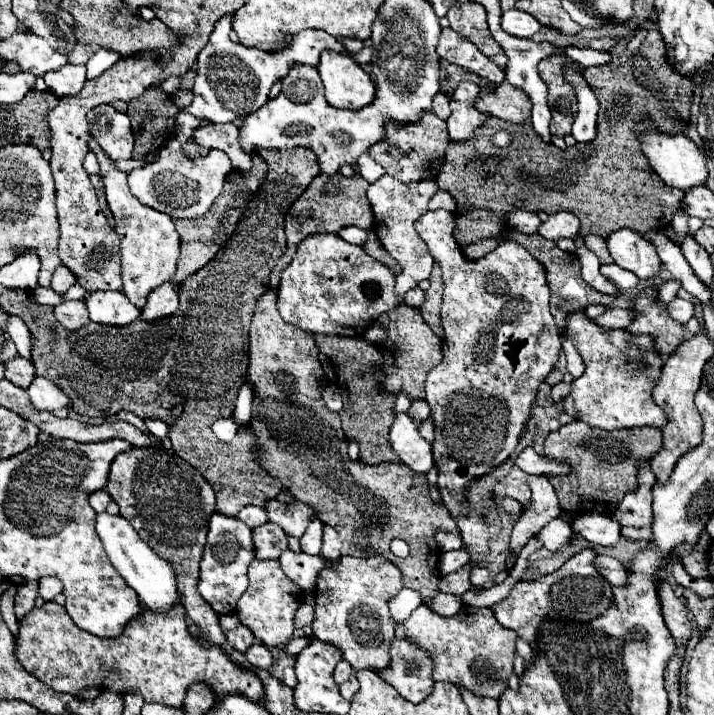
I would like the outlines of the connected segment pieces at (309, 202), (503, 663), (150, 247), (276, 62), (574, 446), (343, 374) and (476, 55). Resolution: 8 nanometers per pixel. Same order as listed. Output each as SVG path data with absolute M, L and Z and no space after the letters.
M336 173L332 177L330 175L318 175L310 183L310 187L288 209L288 215L286 215L288 249L270 273L270 289L278 289L280 273L290 265L294 251L302 239L316 235L316 233L338 233L342 227L348 227L348 225L358 225L362 229L372 227L374 213L372 213L368 199L366 199L366 189L368 189L368 181L362 179L360 175L354 175L354 177L344 177L340 173Z
M420 605L408 621L404 621L406 637L430 651L434 661L434 679L460 683L480 697L500 699L506 691L508 675L512 673L512 659L516 651L516 631L502 627L490 609L478 609L464 605L452 617L440 617L428 607Z
M94 137L88 139L90 151L96 155L100 165L100 177L106 189L106 201L116 221L116 233L120 235L120 255L122 255L122 281L124 281L124 295L130 299L132 305L136 305L140 311L146 305L146 295L162 285L164 281L170 281L170 277L176 271L178 261L178 247L180 239L176 233L176 227L172 223L172 217L166 213L158 213L146 205L142 205L128 189L126 173L116 169L112 159L102 151L98 141Z
M232 15L222 17L216 23L214 33L210 35L210 41L198 55L196 63L196 83L194 83L194 101L184 111L204 117L210 123L232 123L240 115L252 113L260 109L268 101L270 87L288 75L290 67L294 65L318 65L320 53L324 49L332 51L344 51L342 43L338 43L332 35L326 35L326 31L298 31L294 35L290 47L284 47L282 51L260 51L260 49L248 49L244 45L230 41L230 27Z
M570 421L558 431L552 431L544 441L544 457L550 461L560 461L570 465L566 475L548 475L562 511L572 513L572 517L582 515L584 511L600 511L614 515L618 503L628 491L638 487L638 463L650 459L662 447L662 433L654 427L634 427L634 429L616 429L604 431L590 427L584 421Z
M314 335L316 339L316 345L318 349L328 355L328 359L332 361L332 365L336 367L336 377L338 377L338 389L342 393L342 401L344 401L344 409L340 411L340 417L342 417L342 429L346 433L346 437L354 437L360 445L360 459L370 463L370 465L376 465L376 463L382 463L382 461L400 461L398 455L394 455L394 449L390 447L390 427L394 423L394 395L390 393L382 393L378 389L378 379L376 379L376 373L364 373L360 369L374 369L374 365L378 365L382 359L380 359L380 353L374 345L366 343L364 337L342 337L338 339L338 335Z
M444 29L440 33L440 43L438 43L436 51L448 63L464 67L478 77L484 77L492 83L504 81L504 69L498 67L486 55L482 55L482 51L478 51L466 37L462 37L460 33L456 33L452 29Z

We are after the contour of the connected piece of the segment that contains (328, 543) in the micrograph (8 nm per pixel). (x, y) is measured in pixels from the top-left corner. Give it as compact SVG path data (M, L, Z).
M324 525L324 543L322 543L322 553L320 555L324 559L336 561L336 559L340 559L340 545L342 545L340 535L332 527Z

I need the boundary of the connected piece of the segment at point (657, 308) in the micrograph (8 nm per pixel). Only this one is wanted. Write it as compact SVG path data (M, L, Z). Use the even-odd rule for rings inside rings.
M646 287L632 299L634 319L626 327L632 335L650 335L660 355L672 355L684 341L684 327L670 319L666 305L658 301L658 287Z

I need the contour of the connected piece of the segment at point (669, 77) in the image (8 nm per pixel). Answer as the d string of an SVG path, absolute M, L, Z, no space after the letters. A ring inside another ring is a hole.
M644 21L642 27L620 39L610 55L610 65L596 65L582 71L582 77L600 101L598 135L592 143L576 143L560 151L538 139L530 119L522 125L512 125L496 117L486 119L470 141L450 143L436 181L440 191L454 197L456 227L452 235L460 247L500 235L506 229L506 215L514 209L546 211L548 215L562 209L572 211L580 219L582 237L596 233L606 239L618 227L628 227L644 235L652 229L664 231L670 225L672 215L682 207L684 191L658 185L662 181L640 153L640 141L632 133L632 127L648 115L660 131L684 133L690 119L694 83L666 63L664 41L652 21ZM500 129L514 131L514 143L508 149L490 143L490 137ZM490 157L500 159L498 171L486 171L484 163ZM478 165L484 165L484 169L478 169ZM538 193L542 203L538 203Z

